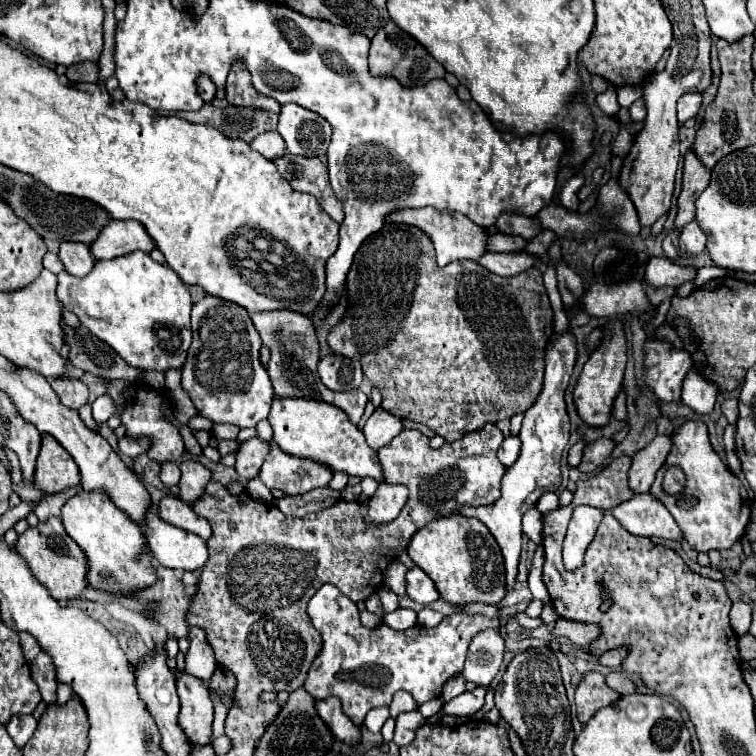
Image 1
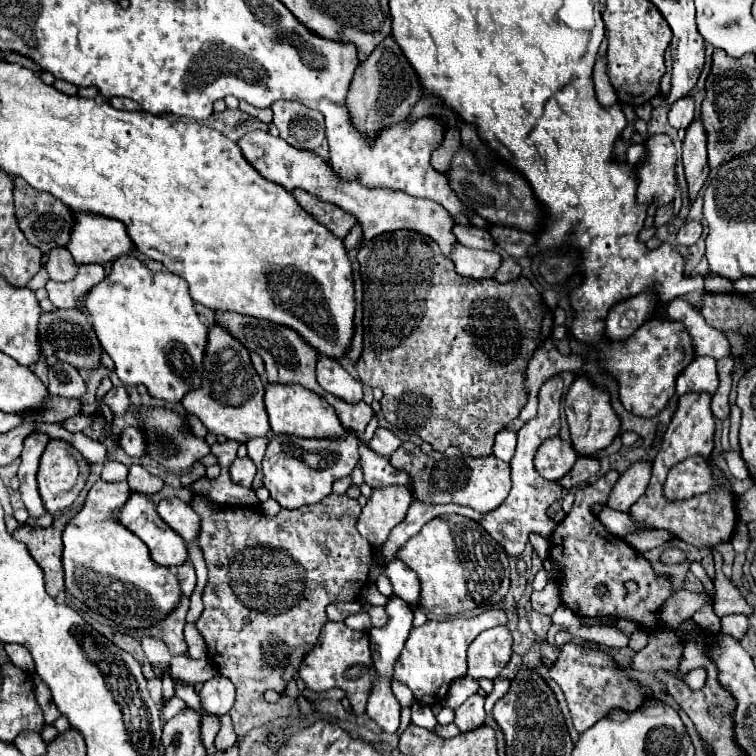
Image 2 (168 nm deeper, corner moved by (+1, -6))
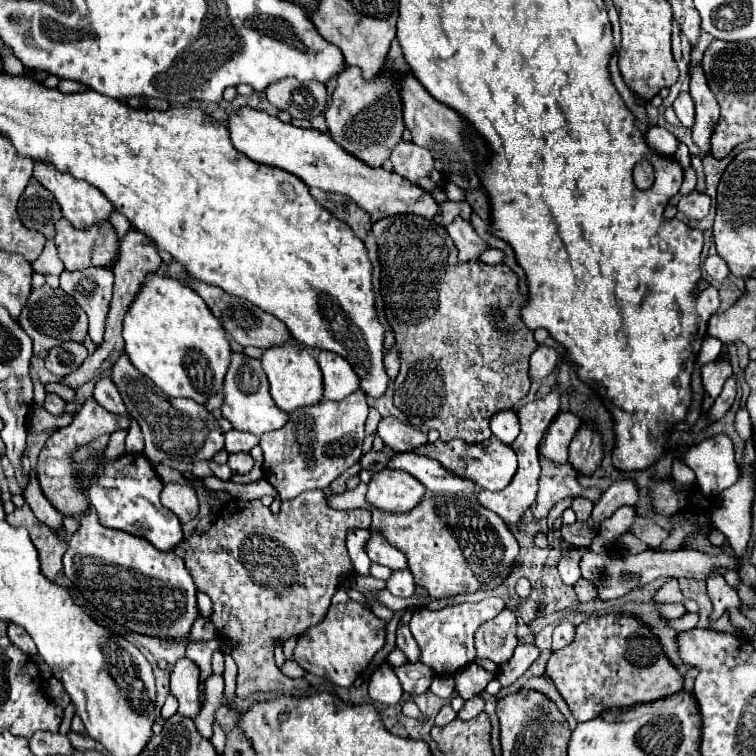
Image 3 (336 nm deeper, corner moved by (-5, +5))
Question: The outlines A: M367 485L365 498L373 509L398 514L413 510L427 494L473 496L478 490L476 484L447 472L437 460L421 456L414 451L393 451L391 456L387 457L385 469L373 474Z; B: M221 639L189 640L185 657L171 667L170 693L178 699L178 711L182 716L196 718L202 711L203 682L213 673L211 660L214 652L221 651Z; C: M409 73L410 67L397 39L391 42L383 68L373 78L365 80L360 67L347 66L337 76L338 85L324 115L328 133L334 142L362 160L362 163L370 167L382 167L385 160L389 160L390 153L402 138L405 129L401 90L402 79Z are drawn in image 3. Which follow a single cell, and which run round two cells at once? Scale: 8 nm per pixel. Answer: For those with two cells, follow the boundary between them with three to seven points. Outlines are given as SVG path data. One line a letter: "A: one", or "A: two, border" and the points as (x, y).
A: two, border (385, 468), (395, 469), (398, 467), (401, 470), (407, 471), (423, 485), (428, 493)
B: two, border (184, 657), (191, 659), (199, 668), (198, 695), (202, 701)
C: one

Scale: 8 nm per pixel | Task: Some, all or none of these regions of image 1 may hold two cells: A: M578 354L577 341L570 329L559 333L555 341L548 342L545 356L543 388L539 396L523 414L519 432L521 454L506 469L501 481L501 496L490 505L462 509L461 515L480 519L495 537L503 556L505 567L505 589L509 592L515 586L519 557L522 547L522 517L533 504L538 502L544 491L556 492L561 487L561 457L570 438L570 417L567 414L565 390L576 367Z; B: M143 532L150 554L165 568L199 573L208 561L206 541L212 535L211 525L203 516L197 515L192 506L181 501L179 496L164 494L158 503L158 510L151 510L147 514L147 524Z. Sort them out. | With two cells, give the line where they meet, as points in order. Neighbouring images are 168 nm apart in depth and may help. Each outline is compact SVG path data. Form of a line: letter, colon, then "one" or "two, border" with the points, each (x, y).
A: one
B: two, border (157, 511), (157, 515), (169, 525), (172, 524), (197, 534), (205, 542)

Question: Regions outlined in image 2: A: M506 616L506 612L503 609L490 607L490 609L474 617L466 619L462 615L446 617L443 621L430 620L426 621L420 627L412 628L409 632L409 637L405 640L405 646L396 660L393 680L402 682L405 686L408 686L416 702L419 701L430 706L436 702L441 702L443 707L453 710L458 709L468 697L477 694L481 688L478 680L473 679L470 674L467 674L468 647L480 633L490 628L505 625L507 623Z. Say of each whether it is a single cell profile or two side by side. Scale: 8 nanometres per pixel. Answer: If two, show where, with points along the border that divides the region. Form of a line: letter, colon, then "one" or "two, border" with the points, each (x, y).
A: two, border (466, 674), (464, 673), (450, 684), (442, 702)

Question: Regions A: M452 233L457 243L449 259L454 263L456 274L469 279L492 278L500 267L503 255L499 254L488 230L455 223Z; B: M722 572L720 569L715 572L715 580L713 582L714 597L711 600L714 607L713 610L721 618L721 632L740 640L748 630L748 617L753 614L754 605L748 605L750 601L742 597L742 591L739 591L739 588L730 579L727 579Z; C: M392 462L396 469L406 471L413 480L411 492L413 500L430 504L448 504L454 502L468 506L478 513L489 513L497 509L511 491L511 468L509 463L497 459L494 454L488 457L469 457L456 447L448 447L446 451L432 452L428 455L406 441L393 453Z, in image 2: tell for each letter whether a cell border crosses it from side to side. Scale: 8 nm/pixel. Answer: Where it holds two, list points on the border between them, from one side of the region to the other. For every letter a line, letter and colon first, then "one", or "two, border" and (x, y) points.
A: two, border (457, 242), (461, 242), (469, 248), (497, 250)
B: two, border (721, 618), (729, 613), (740, 613), (747, 618)
C: one

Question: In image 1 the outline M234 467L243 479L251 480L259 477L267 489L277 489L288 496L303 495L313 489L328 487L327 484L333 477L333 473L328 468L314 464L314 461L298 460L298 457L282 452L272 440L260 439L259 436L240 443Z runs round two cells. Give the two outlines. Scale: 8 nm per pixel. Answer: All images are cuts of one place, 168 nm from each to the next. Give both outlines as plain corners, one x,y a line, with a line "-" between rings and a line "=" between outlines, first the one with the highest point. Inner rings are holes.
259,436
240,443
234,465
237,474
243,479
251,480
258,477
266,455
269,454
271,443
272,440
260,439
=
272,442
258,477
267,489
277,489
288,496
294,496
328,487
333,473
328,468
314,464
314,461
298,460
298,457
282,452

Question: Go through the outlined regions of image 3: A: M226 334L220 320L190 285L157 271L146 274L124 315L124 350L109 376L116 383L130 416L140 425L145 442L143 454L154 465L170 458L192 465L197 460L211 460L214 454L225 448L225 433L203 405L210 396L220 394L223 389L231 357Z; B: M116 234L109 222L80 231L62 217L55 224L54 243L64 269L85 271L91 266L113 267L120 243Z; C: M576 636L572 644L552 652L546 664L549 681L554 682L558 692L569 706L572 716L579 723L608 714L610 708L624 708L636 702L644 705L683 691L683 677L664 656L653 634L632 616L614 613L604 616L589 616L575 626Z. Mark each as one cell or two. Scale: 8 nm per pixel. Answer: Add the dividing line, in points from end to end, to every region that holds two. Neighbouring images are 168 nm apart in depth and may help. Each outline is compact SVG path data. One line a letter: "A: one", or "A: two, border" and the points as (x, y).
A: two, border (123, 353), (135, 367), (166, 394), (193, 399), (202, 405)
B: one
C: one

